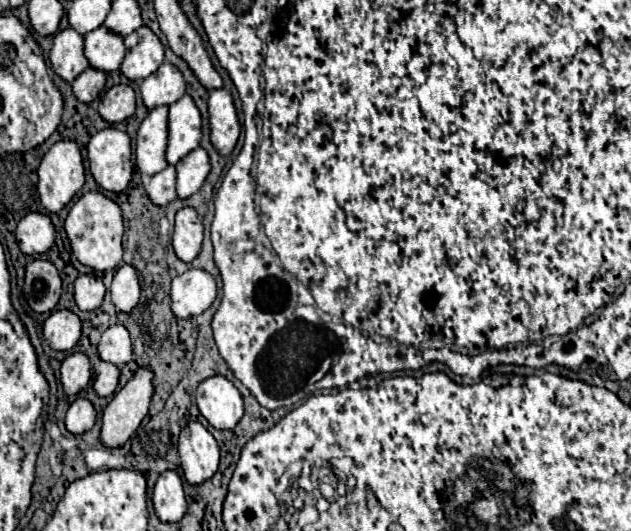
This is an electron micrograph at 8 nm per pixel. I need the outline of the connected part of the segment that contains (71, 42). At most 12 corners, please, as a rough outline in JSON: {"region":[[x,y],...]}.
{"region":[[57,32],[49,60],[65,82],[73,82],[89,60],[83,34]]}

